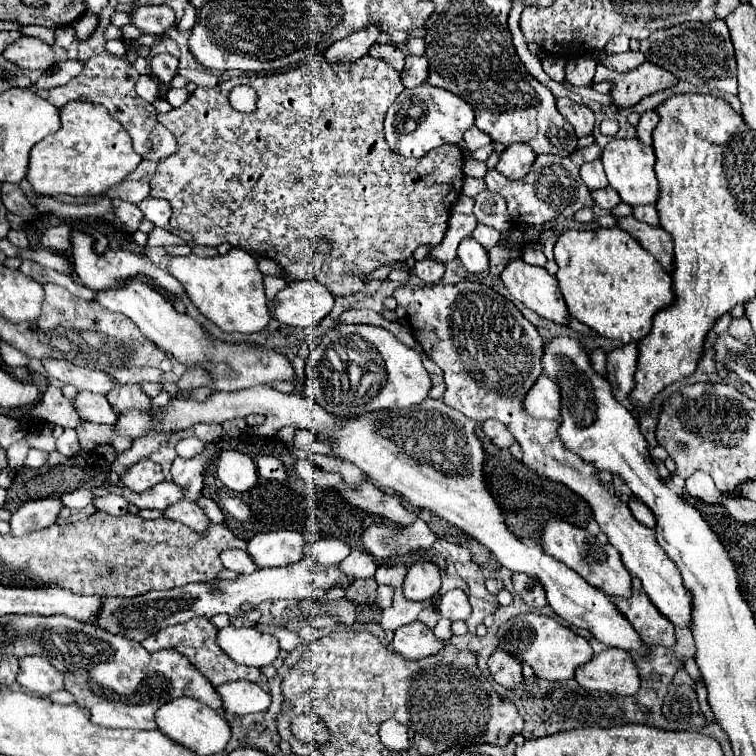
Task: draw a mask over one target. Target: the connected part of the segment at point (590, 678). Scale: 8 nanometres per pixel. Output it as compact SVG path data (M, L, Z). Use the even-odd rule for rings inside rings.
M604 649L576 669L574 679L590 689L616 695L636 695L640 689L638 669L628 651Z

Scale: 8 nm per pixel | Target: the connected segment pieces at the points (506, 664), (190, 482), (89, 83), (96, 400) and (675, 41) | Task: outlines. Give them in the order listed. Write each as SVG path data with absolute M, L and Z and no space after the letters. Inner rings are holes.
M496 649L490 659L488 659L488 669L490 675L496 683L500 683L504 689L516 689L520 683L524 683L522 677L522 665L518 659L514 659L512 655L508 655L502 649Z
M208 443L204 453L194 457L194 459L176 459L172 463L172 481L182 487L184 491L184 499L196 503L202 497L202 485L204 485L204 467L208 465L208 461L218 453L216 443Z
M98 53L98 55L92 55L84 63L84 69L80 71L78 77L74 77L72 81L68 81L62 87L50 89L48 101L56 107L62 107L74 99L104 105L108 109L108 113L128 131L128 135L132 137L132 147L138 155L142 155L142 159L162 161L162 159L174 155L176 139L164 125L160 125L156 121L156 109L150 103L146 103L144 99L138 99L138 95L134 91L136 79L138 79L138 71L124 57L114 57L110 53Z
M80 391L78 397L74 399L74 407L78 409L78 413L84 421L108 423L108 425L118 421L118 411L114 411L114 407L110 407L106 395Z
M714 19L710 23L680 23L678 27L656 31L650 35L650 39L640 41L640 49L648 61L664 67L682 81L688 81L696 87L702 87L708 81L710 87L722 93L738 95L734 47L728 27L722 19Z

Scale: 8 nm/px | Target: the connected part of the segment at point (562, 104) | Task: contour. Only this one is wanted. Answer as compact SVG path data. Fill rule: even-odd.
M556 99L558 111L568 119L578 137L586 137L592 133L594 115L586 105L578 105L572 99Z

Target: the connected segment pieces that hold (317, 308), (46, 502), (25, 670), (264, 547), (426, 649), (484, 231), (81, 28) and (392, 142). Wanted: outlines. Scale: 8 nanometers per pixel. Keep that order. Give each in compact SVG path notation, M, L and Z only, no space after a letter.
M292 281L274 297L274 317L292 327L314 327L334 307L334 295L318 281Z
M54 497L26 501L10 519L12 533L14 535L24 535L26 531L46 529L46 527L54 525L62 507L64 507L62 501L54 499Z
M28 655L20 659L16 681L30 693L38 693L40 697L48 697L52 691L64 689L64 675L40 655Z
M270 531L254 535L246 551L258 567L284 567L302 559L304 545L300 531Z
M412 621L394 631L392 647L406 659L422 659L436 655L436 651L442 651L444 641L436 639L434 631L422 621Z
M476 225L474 229L474 235L472 235L484 249L492 249L498 241L500 241L500 233L492 227L486 227L486 225Z
M98 13L82 15L82 19L78 19L78 21L72 25L72 27L74 27L76 41L84 41L84 39L88 39L88 37L94 33L98 21L100 21L100 15L98 15Z
M422 83L414 89L404 89L398 95L398 99L390 105L384 119L384 137L394 153L420 159L428 151L444 143L450 145L460 143L462 133L472 125L474 125L474 111L466 101L462 101L450 91L432 87L430 83Z

